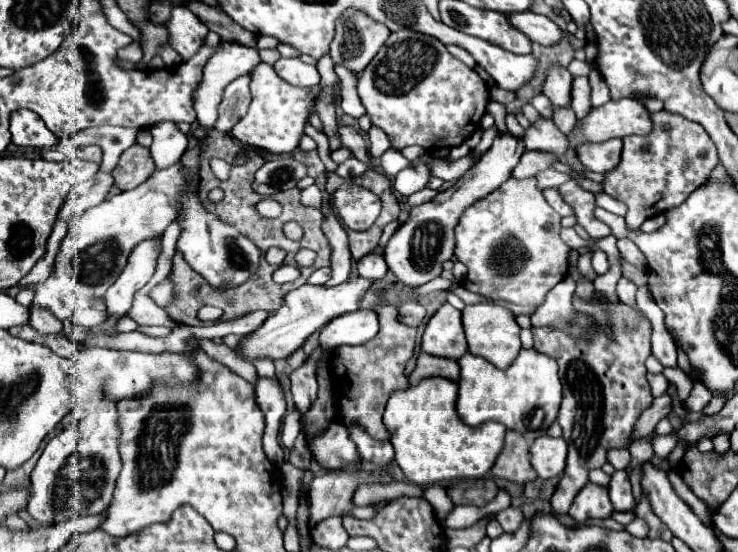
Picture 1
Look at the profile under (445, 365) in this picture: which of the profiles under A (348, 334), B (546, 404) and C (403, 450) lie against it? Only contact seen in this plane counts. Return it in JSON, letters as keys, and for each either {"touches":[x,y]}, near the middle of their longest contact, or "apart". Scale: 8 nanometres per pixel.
{"A":"apart","B":{"touches":[458,369]},"C":{"touches":[434,376]}}

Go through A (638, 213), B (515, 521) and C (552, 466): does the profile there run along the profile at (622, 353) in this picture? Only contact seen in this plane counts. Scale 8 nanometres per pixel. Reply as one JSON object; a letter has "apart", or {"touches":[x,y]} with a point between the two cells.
{"A":"apart","B":"apart","C":{"touches":[566,456]}}

